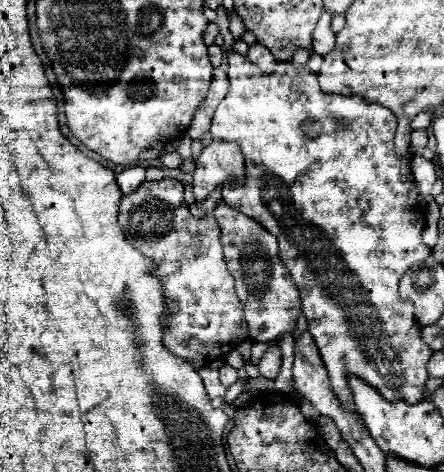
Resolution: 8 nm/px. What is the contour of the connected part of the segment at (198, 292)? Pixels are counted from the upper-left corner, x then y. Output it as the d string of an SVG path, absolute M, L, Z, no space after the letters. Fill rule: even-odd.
M162 178L158 182L144 182L140 188L136 188L136 192L122 196L118 224L124 230L128 242L158 264L156 274L164 282L164 294L168 302L168 330L164 334L164 344L174 356L184 358L192 364L194 370L198 370L208 362L226 356L248 338L248 324L244 320L242 302L234 292L234 276L228 272L222 254L220 228L212 216L206 220L196 220L190 216L188 204L184 200L184 184L180 180Z

